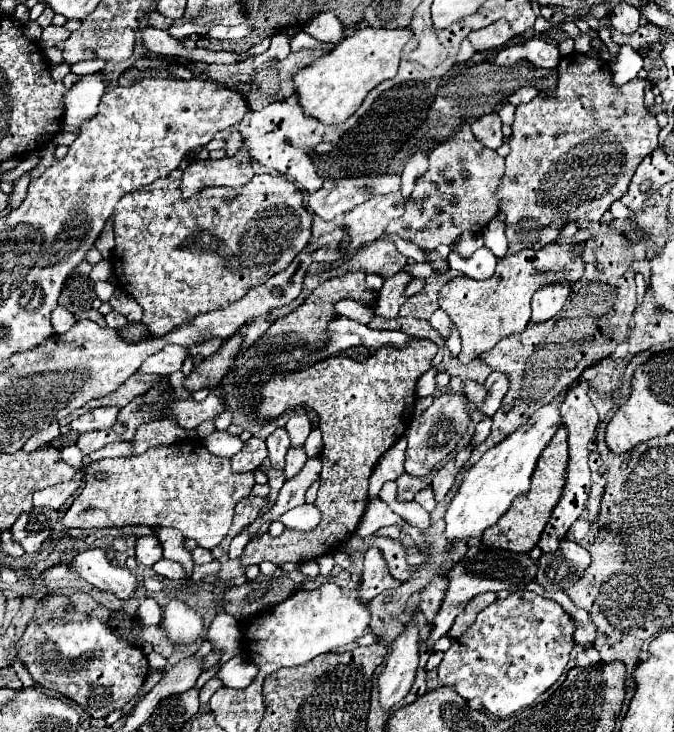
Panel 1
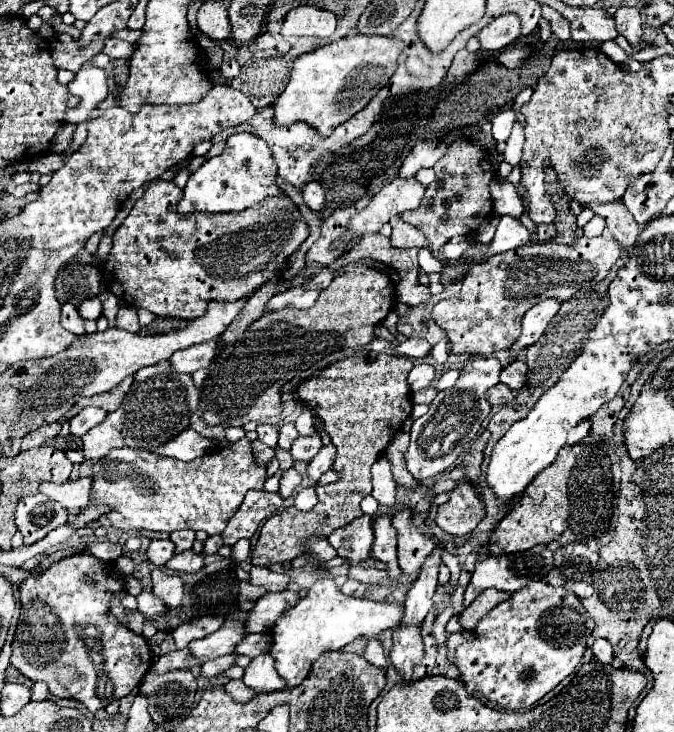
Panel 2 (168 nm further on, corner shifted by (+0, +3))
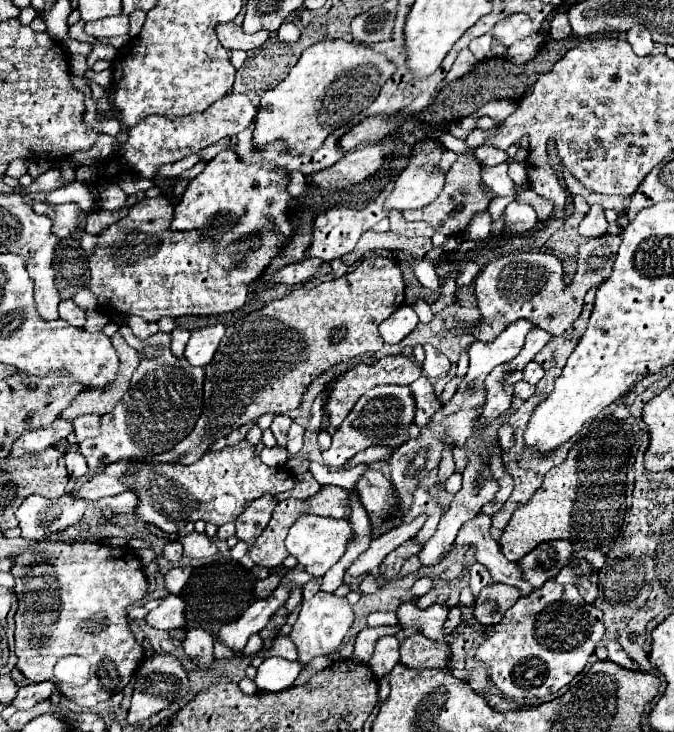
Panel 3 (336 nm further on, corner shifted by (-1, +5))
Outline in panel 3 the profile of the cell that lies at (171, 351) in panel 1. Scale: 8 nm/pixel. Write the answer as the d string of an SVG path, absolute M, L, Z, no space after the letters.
M222 324L202 328L202 330L194 330L188 344L186 344L186 352L184 352L186 360L192 366L206 366L212 360L216 348L224 336L224 330L226 328Z

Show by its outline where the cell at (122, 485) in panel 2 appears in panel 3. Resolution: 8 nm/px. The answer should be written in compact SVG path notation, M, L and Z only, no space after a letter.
M246 440L236 446L226 446L218 452L208 452L196 464L134 464L124 480L134 486L140 504L136 516L144 522L158 526L164 532L178 532L186 522L214 522L222 526L236 520L246 506L264 496L280 494L296 486L296 476L288 468L272 468L254 456L254 446Z

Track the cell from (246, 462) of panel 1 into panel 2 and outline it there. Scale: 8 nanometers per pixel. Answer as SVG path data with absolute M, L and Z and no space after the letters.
M257 426L257 436L259 436L259 440L263 442L263 444L267 444L267 446L271 446L271 448L275 448L277 446L277 436L279 434L279 426Z

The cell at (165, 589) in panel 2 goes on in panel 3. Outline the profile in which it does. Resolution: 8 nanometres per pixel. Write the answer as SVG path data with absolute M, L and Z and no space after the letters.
M182 566L182 568L172 568L168 574L166 574L166 586L172 594L180 594L180 590L184 588L186 580L190 578L190 572L192 568L190 566Z

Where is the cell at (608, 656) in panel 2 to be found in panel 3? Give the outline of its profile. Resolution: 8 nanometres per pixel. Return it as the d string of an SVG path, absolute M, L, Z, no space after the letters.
M610 642L610 644L606 646L606 650L608 650L608 660L620 664L622 668L632 668L632 666L634 666L634 660L622 650L622 646L620 646L618 642Z

